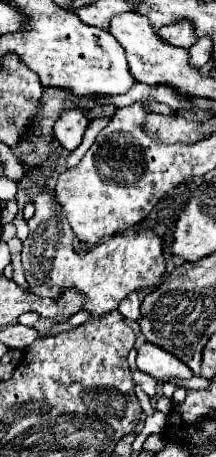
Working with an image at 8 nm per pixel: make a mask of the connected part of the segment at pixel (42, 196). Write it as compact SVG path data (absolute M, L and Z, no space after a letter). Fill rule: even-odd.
M41 189L35 197L35 215L27 221L29 237L25 239L21 251L31 293L57 301L65 289L75 289L77 293L85 295L83 311L89 313L89 319L99 319L115 311L129 293L155 287L165 275L161 237L157 237L153 231L139 233L137 227L131 227L125 235L113 235L87 253L75 253L75 235L67 219L59 215L61 213L51 191Z

